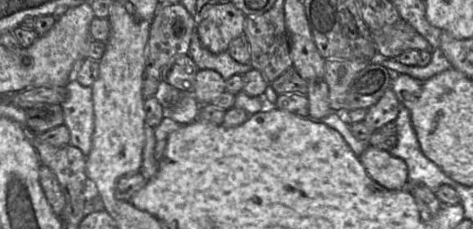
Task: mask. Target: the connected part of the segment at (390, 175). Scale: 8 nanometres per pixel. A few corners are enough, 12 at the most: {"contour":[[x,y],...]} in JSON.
{"contour":[[369,144],[359,158],[382,187],[408,186],[403,159]]}

